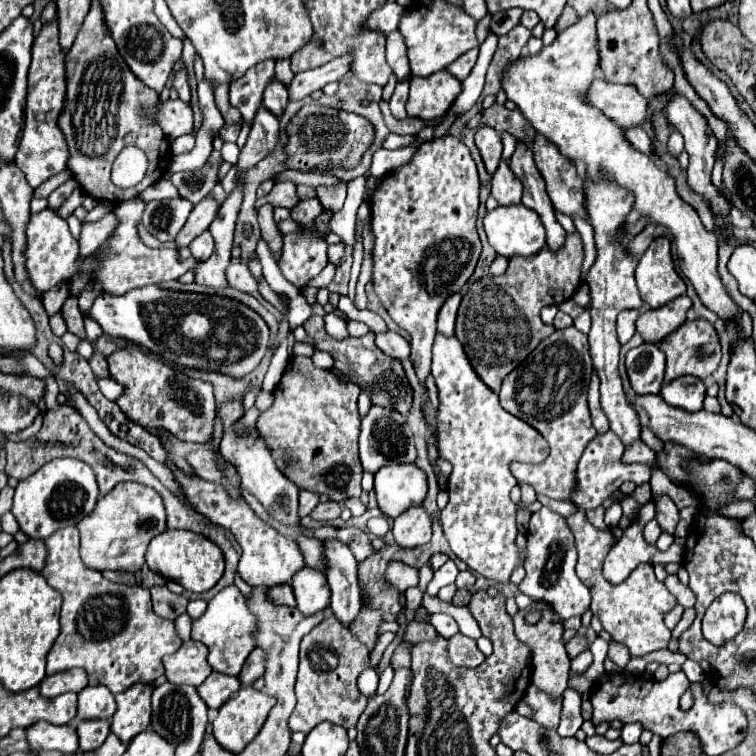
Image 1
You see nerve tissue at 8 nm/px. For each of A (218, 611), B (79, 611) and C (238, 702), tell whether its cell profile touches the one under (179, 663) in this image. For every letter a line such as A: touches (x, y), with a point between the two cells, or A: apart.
A: touches (207, 649)
B: touches (169, 654)
C: apart

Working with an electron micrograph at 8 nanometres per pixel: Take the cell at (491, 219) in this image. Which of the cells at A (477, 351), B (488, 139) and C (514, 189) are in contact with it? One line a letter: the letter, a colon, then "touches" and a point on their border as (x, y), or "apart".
A: touches (529, 256)
B: apart
C: touches (509, 205)

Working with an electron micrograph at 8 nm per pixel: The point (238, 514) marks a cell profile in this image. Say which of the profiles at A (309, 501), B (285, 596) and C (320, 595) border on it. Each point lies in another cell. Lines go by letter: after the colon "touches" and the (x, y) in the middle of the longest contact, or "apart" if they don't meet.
A: apart
B: touches (280, 585)
C: touches (295, 574)

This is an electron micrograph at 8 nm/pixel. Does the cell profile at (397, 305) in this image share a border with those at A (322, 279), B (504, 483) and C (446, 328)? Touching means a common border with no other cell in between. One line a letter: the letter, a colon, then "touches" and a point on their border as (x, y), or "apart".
A: apart
B: touches (431, 352)
C: touches (442, 307)

